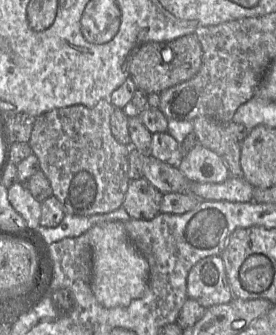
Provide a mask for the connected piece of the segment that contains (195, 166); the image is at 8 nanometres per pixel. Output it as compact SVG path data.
M201 144L184 153L178 169L191 183L222 183L230 177L221 157Z

